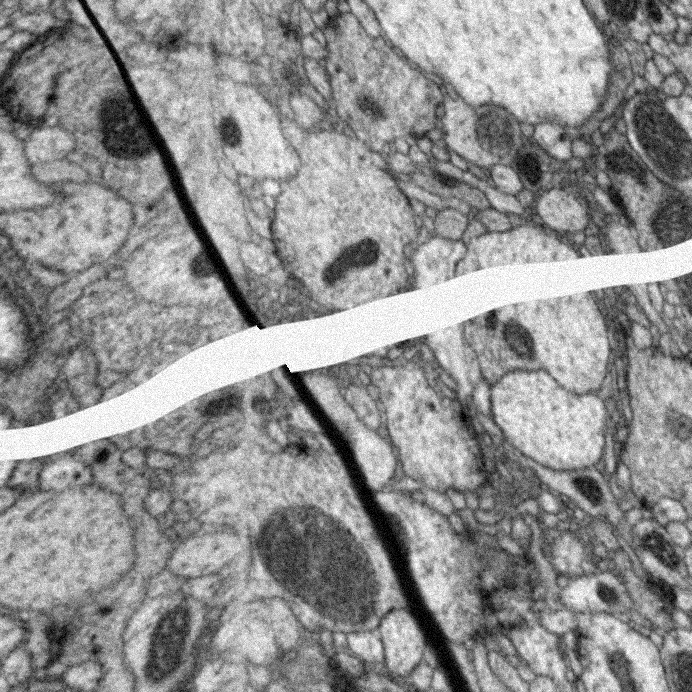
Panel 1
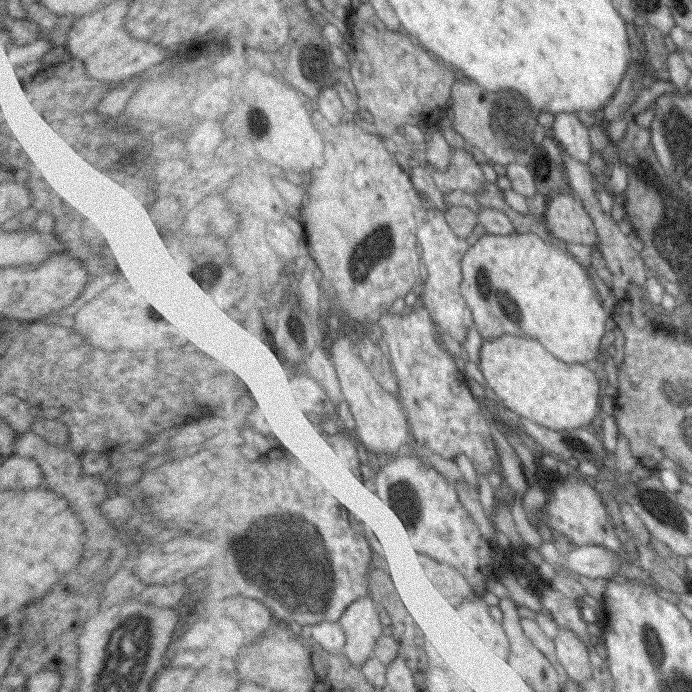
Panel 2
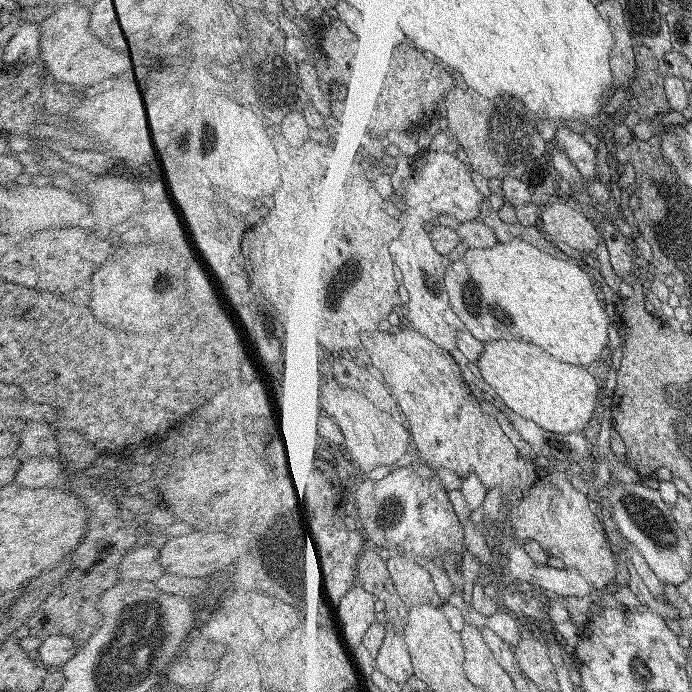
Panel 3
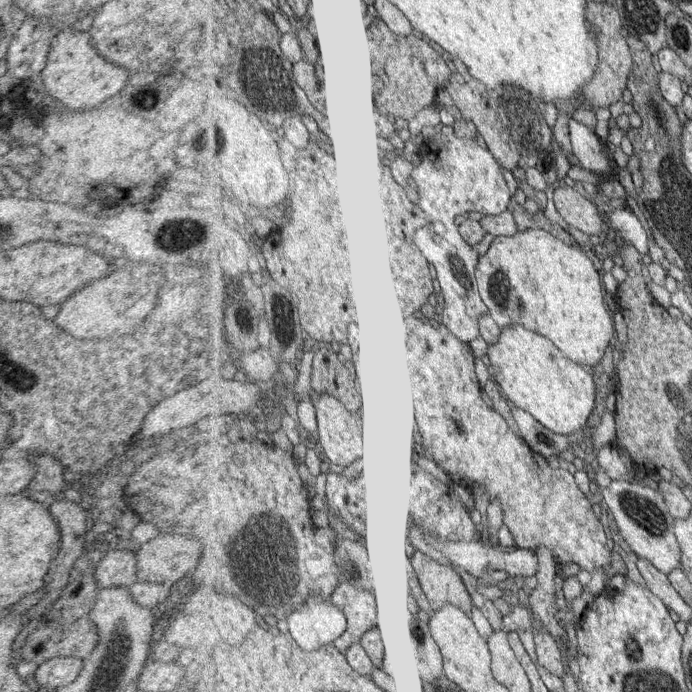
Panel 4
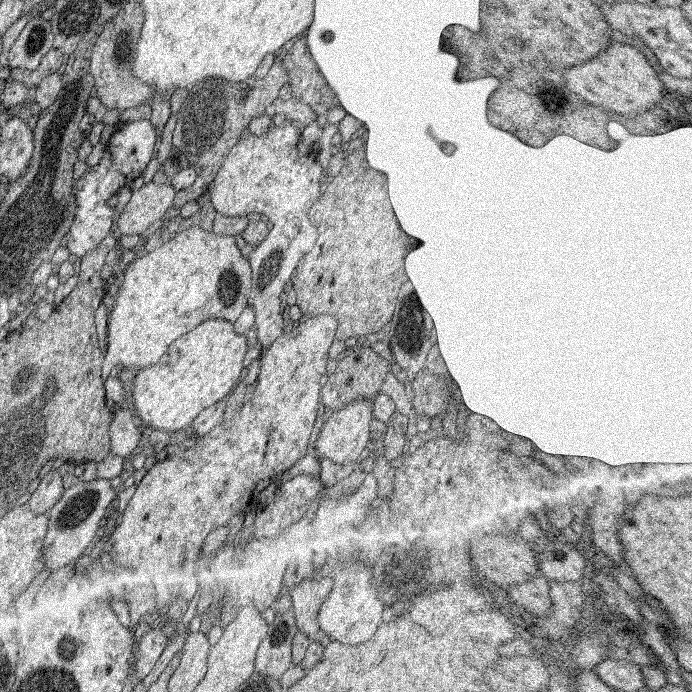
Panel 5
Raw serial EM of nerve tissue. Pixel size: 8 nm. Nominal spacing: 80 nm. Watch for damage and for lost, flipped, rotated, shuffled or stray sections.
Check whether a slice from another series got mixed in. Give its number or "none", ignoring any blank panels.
none

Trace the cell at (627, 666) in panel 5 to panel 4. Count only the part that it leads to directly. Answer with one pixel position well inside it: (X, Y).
(54, 672)

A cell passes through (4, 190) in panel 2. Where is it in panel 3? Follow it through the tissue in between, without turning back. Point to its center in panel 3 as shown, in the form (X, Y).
(0, 169)

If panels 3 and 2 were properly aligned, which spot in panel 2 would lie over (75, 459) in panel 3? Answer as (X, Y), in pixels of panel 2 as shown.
(50, 463)

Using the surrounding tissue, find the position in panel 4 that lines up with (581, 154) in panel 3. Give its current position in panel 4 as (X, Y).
(585, 143)

